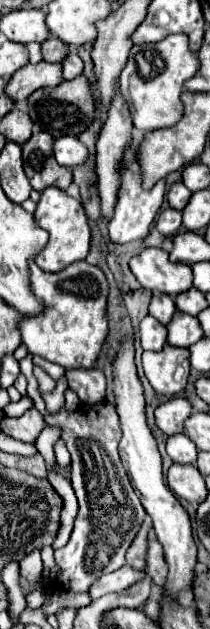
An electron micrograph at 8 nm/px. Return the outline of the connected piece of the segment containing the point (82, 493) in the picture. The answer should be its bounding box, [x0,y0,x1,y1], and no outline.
[36,401,146,593]

